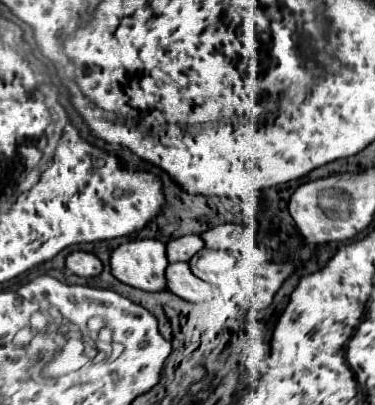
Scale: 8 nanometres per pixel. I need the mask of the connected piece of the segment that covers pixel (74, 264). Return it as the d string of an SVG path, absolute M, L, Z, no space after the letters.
M74 251L66 257L66 269L70 269L74 275L80 277L96 277L102 271L102 263L94 253Z

